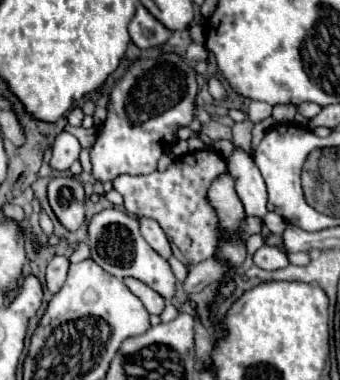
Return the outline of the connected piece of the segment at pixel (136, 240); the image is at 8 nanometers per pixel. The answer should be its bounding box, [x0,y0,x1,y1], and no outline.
[89,208,177,300]

